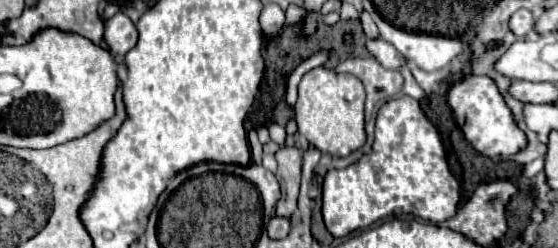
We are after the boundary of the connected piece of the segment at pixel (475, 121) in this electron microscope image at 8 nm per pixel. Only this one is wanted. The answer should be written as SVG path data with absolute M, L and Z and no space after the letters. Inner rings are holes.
M476 75L466 77L464 81L460 81L458 85L454 85L450 89L448 103L454 111L454 119L458 119L458 127L462 131L466 131L466 139L470 141L470 145L476 151L490 155L490 157L500 157L500 155L514 155L520 149L524 149L526 135L512 121L510 109L506 107L504 99L492 79L476 77ZM502 129L508 129L508 135Z

